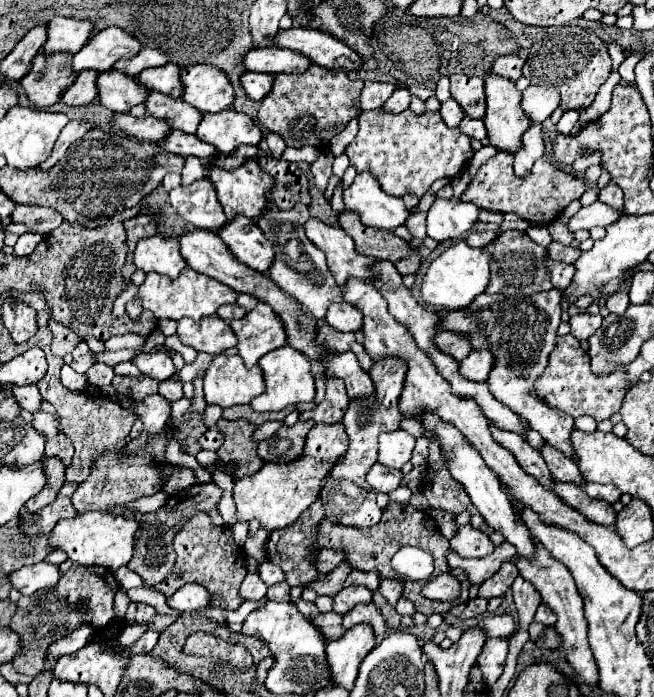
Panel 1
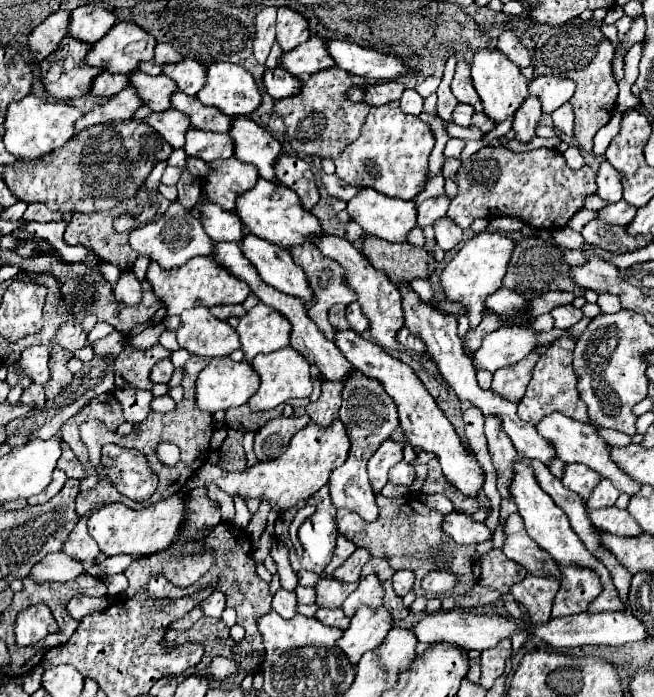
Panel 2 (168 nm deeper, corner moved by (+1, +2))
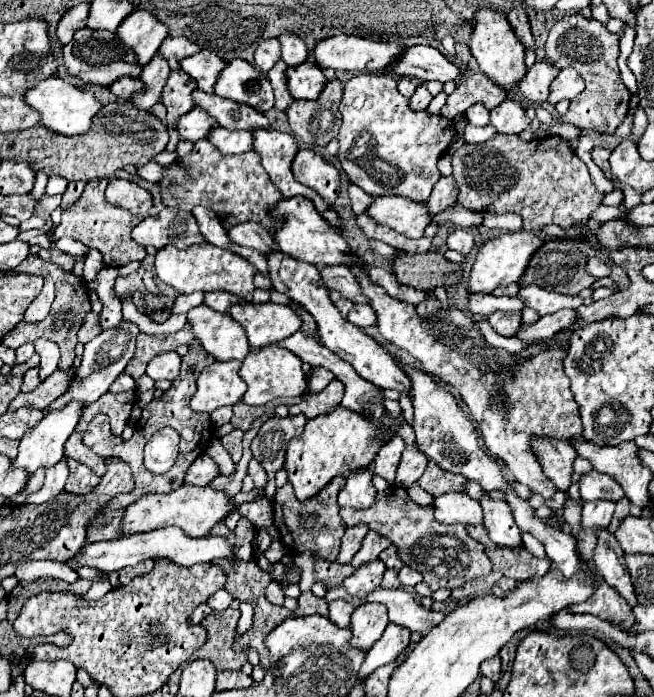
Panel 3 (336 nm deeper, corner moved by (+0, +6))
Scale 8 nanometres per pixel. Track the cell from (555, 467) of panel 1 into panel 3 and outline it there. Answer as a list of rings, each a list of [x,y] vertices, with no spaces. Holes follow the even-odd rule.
[[[591,470],[579,478],[579,492],[585,502],[599,500],[599,498],[617,502],[625,496],[623,488],[613,478],[609,478],[607,474],[601,474],[597,470]]]

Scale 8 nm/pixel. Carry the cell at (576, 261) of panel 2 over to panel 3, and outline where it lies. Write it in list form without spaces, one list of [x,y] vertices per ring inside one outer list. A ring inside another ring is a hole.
[[[589,256],[589,260],[587,260],[587,272],[593,276],[593,278],[607,278],[609,274],[611,274],[611,270],[609,270],[609,264],[607,262],[603,262],[601,258],[597,258],[597,256]]]

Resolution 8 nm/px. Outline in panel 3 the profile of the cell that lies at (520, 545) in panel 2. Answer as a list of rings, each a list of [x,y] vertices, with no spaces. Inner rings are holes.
[[[483,496],[481,500],[483,506],[483,518],[485,518],[485,528],[489,530],[489,538],[497,546],[507,546],[507,548],[523,548],[521,540],[521,530],[515,524],[515,518],[511,518],[511,508],[503,500],[493,500]]]

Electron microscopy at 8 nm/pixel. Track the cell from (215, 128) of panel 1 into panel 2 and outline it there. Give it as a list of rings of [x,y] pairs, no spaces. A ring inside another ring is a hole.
[[[246,116],[234,118],[234,128],[230,128],[230,136],[234,138],[234,156],[242,162],[258,166],[262,178],[278,184],[274,164],[282,152],[282,144],[268,130]]]

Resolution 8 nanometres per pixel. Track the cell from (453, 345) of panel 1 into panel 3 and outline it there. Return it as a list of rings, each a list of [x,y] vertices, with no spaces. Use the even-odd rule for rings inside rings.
[[[493,312],[489,316],[489,324],[501,336],[515,336],[521,324],[521,312]]]

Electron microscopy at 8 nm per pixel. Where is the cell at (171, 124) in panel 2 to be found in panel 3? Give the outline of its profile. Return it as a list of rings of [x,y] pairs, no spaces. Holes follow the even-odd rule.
[[[193,108],[187,114],[183,114],[183,118],[179,118],[179,122],[175,124],[175,130],[181,140],[195,144],[197,140],[205,138],[213,126],[215,126],[215,120],[207,112],[203,112],[201,108]]]

